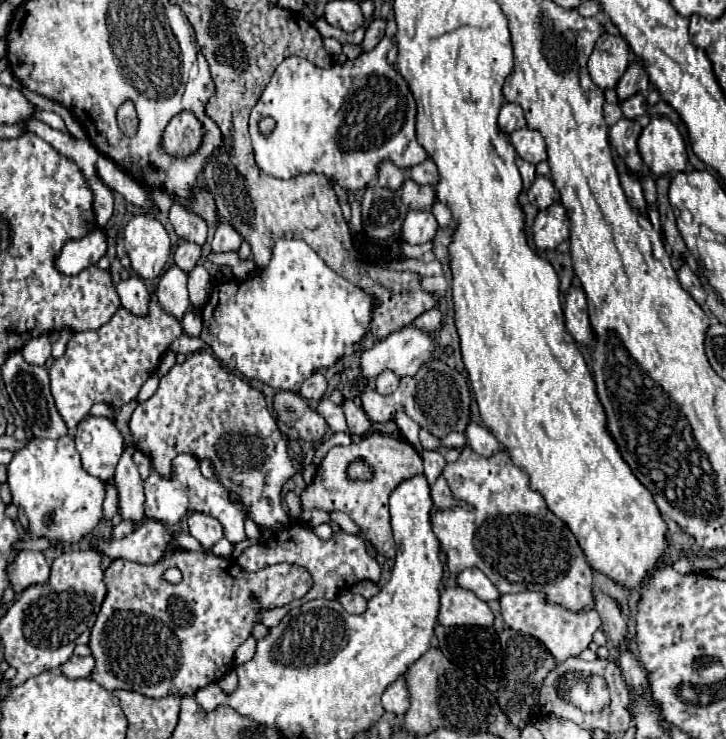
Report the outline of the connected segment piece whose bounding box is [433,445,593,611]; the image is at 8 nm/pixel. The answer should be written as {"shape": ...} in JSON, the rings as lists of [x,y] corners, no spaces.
{"shape":[[[469,445],[461,449],[461,457],[455,463],[447,463],[443,469],[453,495],[465,501],[463,509],[435,511],[433,531],[441,543],[441,551],[447,557],[447,567],[451,573],[461,573],[469,567],[481,569],[499,589],[499,593],[519,593],[519,591],[543,591],[547,601],[559,603],[571,611],[583,611],[593,607],[591,599],[591,567],[585,561],[585,555],[571,533],[571,529],[557,519],[549,509],[541,493],[529,487],[529,475],[517,467],[505,449],[497,451],[491,457],[477,455]]]}

